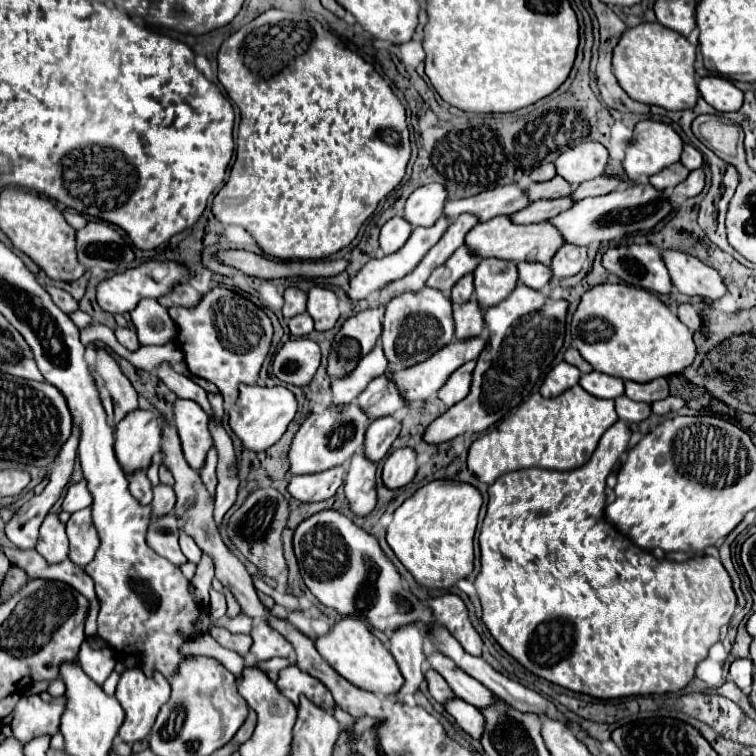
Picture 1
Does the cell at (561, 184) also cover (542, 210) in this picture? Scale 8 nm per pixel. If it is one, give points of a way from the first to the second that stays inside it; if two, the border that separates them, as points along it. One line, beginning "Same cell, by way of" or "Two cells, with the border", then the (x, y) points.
Two cells, with the border (530, 202), (568, 197)

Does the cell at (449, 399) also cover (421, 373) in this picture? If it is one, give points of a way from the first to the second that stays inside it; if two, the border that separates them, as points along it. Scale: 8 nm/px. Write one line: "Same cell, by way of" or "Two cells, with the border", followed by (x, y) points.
Two cells, with the border (436, 396), (439, 389), (447, 382), (447, 379), (461, 365), (476, 360)

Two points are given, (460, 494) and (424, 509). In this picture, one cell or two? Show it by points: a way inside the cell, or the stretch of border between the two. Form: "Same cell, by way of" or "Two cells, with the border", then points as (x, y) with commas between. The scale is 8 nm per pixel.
Same cell, by way of (453, 493)

